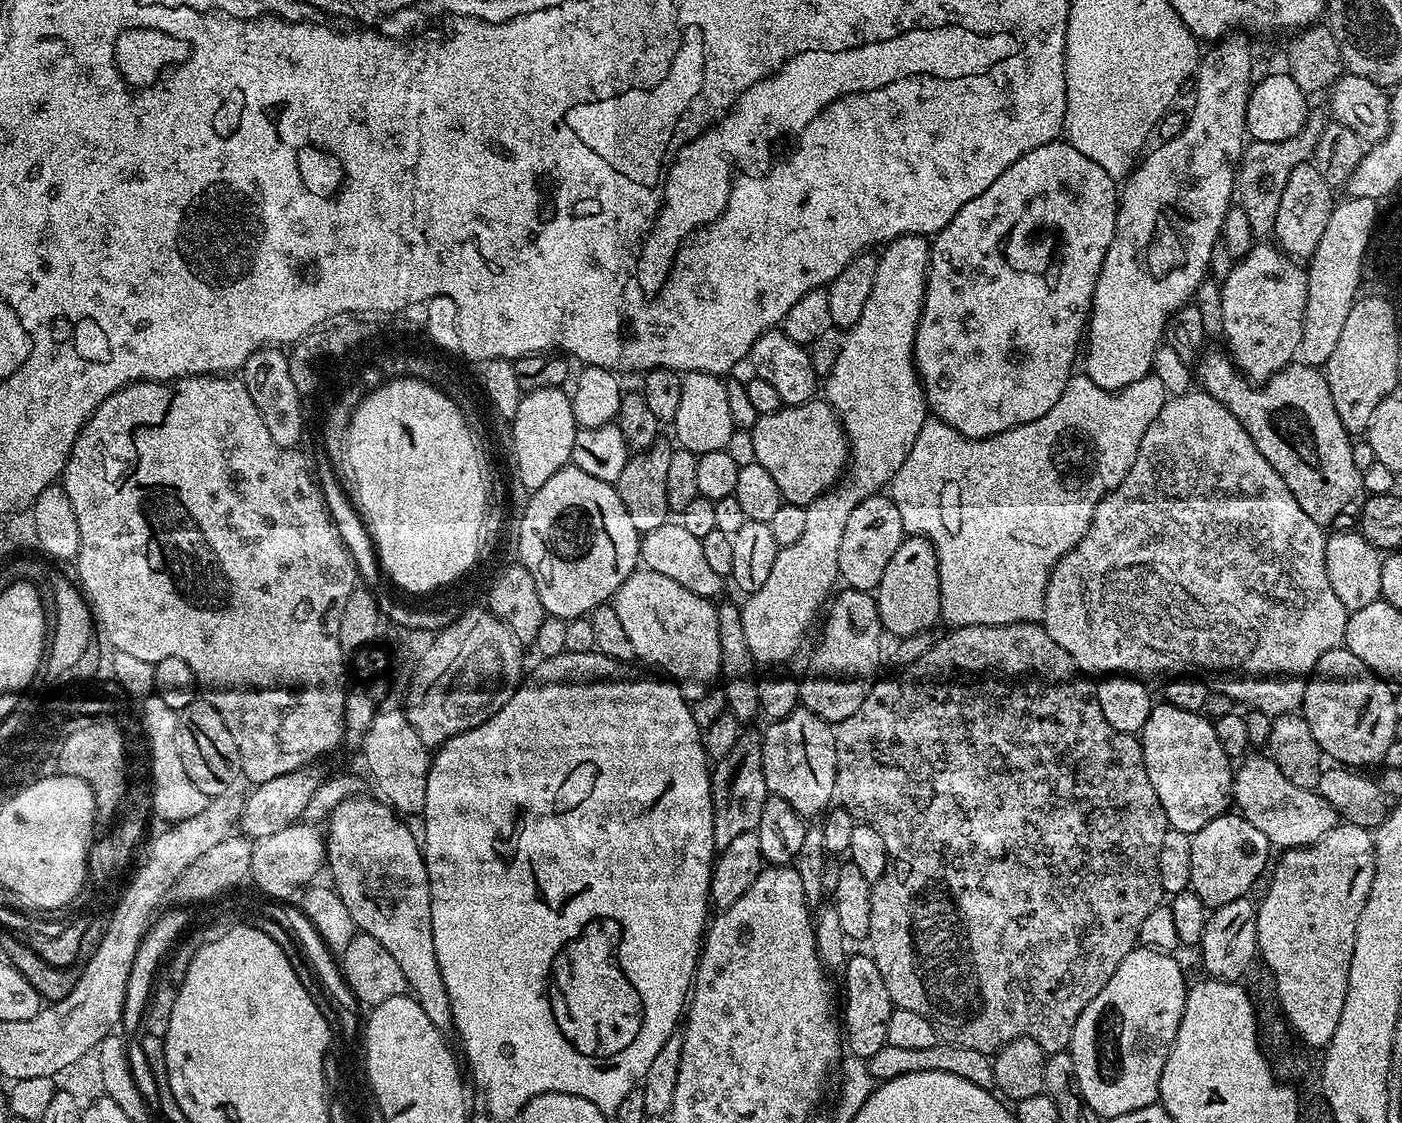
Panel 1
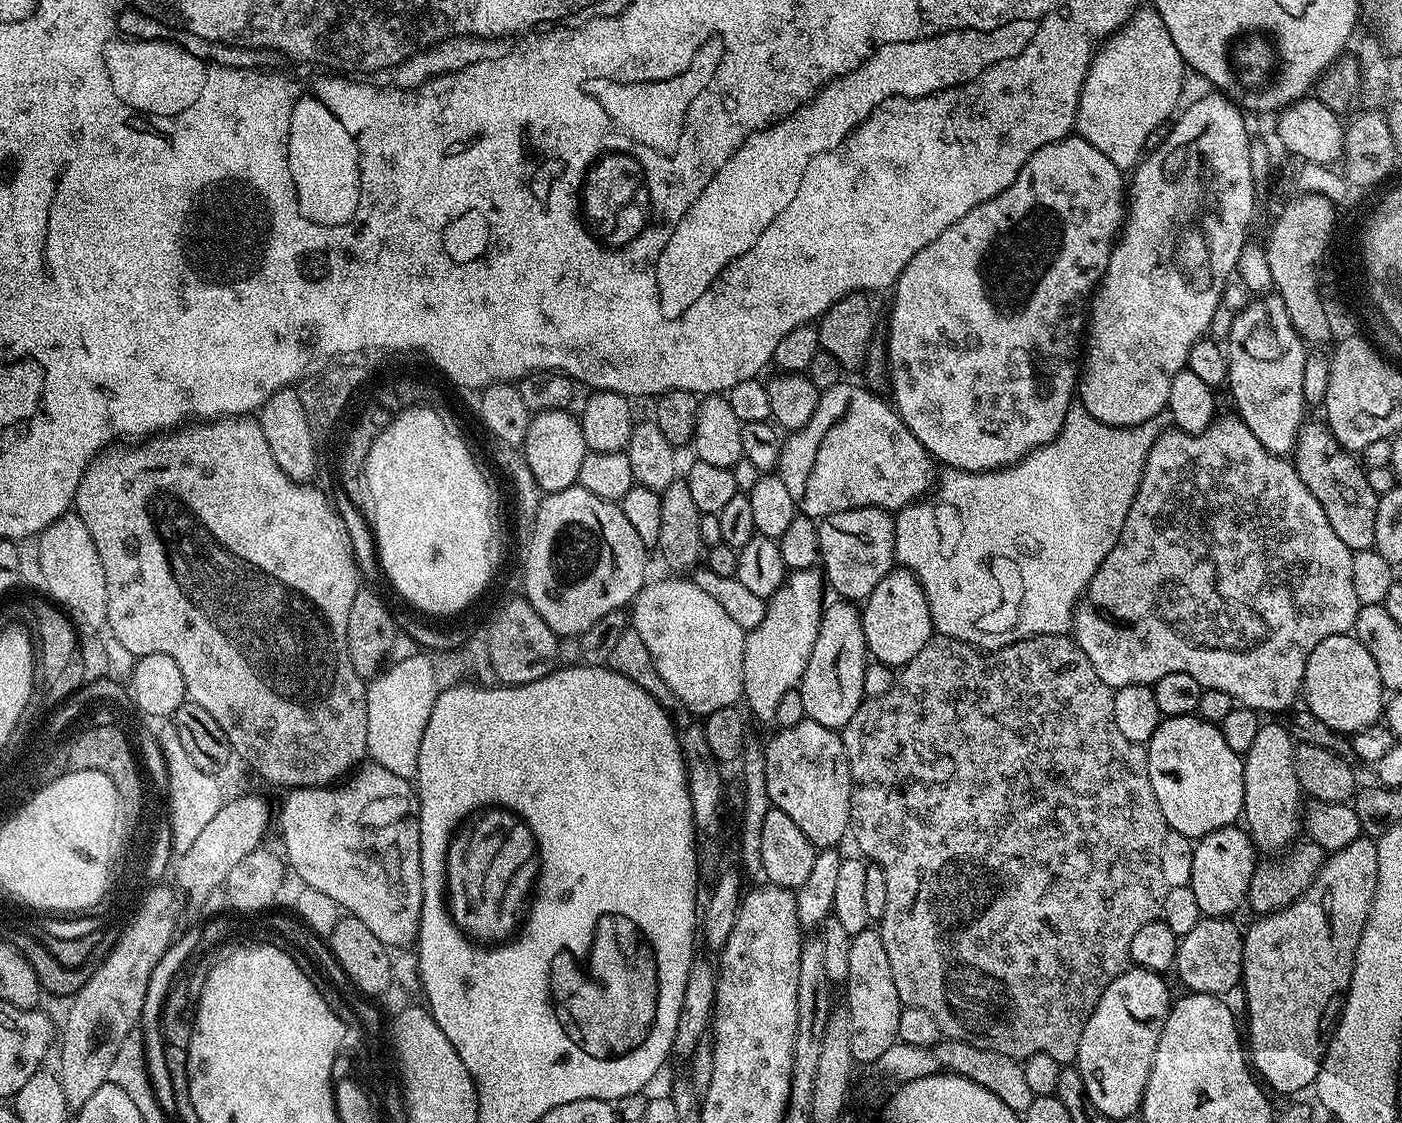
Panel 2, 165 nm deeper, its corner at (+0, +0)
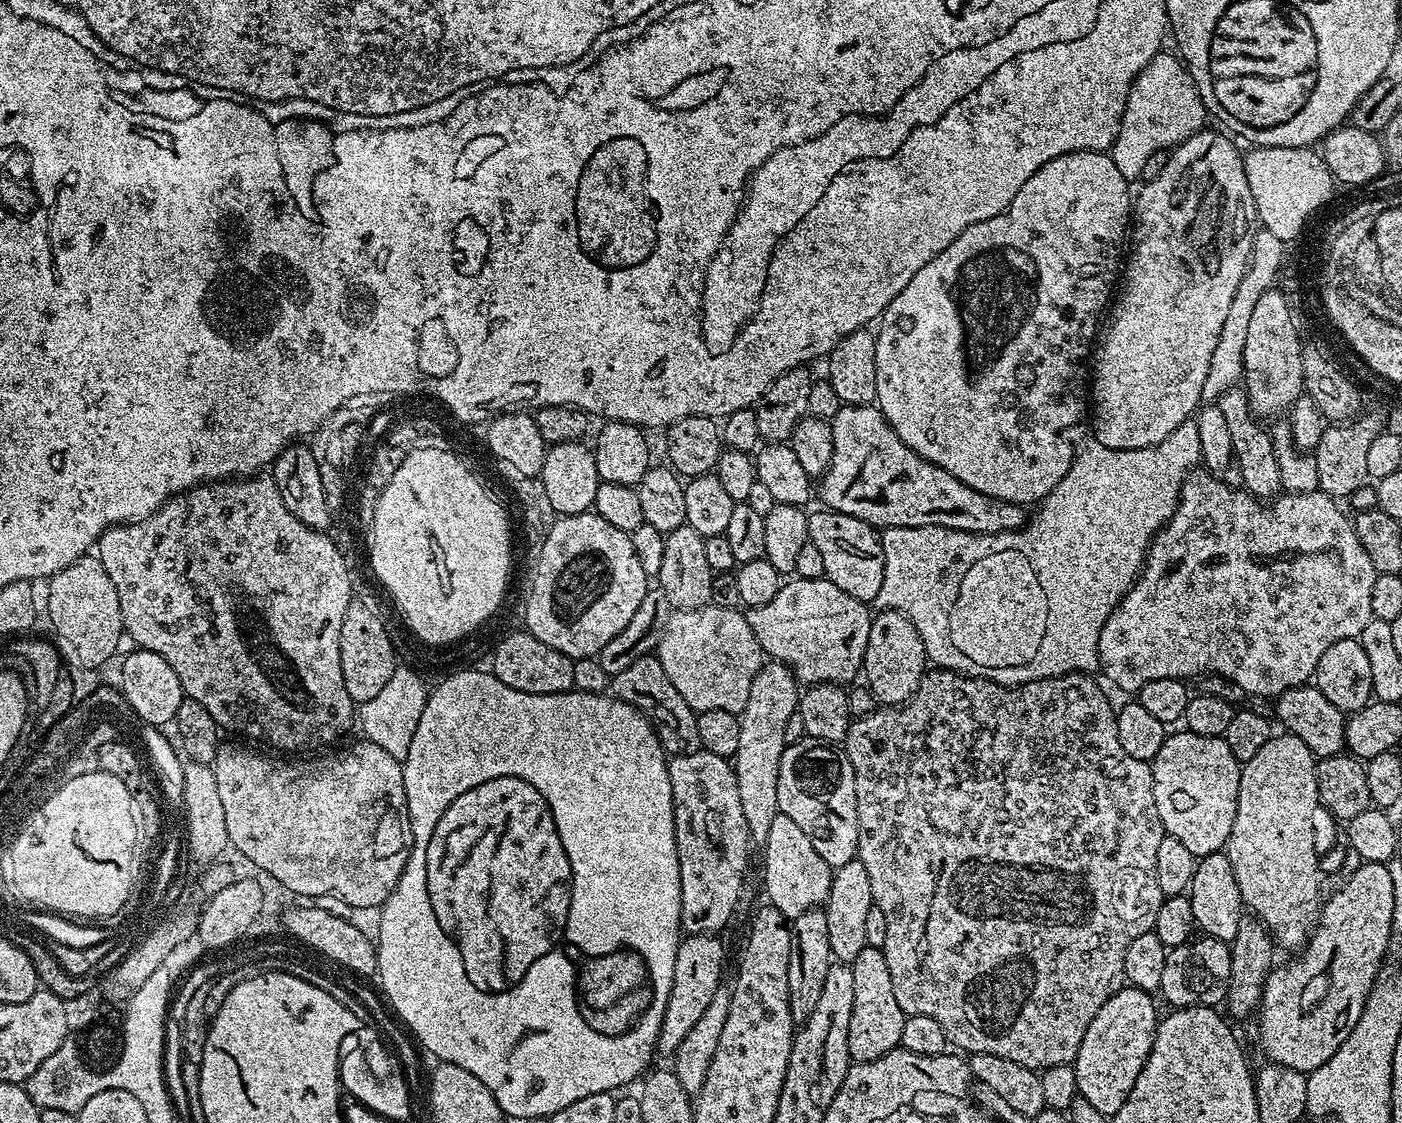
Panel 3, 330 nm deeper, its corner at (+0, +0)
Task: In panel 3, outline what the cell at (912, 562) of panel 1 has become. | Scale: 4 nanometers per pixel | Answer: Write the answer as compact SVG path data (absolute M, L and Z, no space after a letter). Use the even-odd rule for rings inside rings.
M893 608L877 611L872 618L870 638L866 638L866 654L862 676L874 694L877 705L899 706L905 704L918 690L926 671L924 643L910 618Z

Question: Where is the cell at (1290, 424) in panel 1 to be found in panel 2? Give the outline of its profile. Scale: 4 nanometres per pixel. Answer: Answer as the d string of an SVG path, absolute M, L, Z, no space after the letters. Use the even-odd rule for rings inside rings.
M1305 422L1300 426L1294 453L1296 472L1306 490L1318 498L1330 526L1334 526L1334 534L1346 542L1352 553L1367 552L1374 545L1378 497L1374 490L1370 490L1370 482L1361 461L1336 441L1327 423L1319 423Z

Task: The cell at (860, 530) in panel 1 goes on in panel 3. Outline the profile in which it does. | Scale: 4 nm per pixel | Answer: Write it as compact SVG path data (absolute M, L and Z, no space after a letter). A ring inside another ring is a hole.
M824 510L828 512L812 512L808 517L808 538L822 553L822 566L824 575L838 590L850 594L850 598L865 602L875 601L878 590L882 590L882 574L884 573L884 555L882 554L882 542L880 532L872 525L854 518L851 511L832 512L836 510Z

